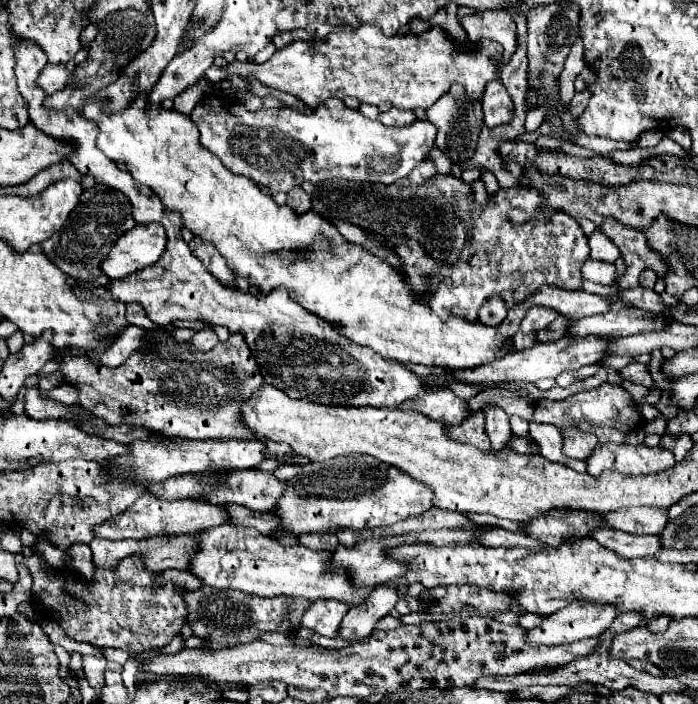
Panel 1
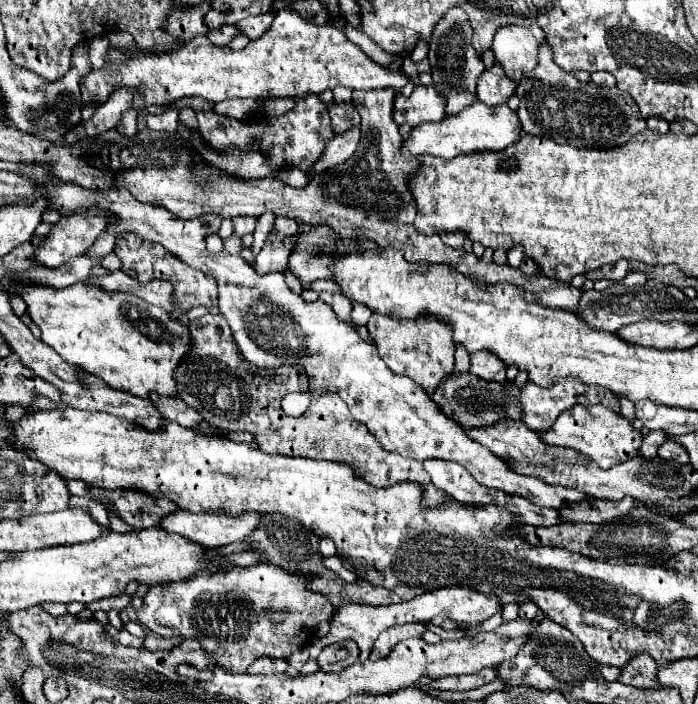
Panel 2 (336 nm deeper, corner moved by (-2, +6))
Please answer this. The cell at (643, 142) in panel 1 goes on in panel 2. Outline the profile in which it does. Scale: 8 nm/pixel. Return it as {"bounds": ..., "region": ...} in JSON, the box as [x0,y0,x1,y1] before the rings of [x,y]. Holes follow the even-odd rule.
{"bounds":[516,43,646,149],"region":[[[548,43],[540,47],[538,67],[532,71],[532,75],[520,81],[516,95],[520,97],[518,117],[524,131],[530,135],[544,135],[556,143],[608,149],[630,141],[630,137],[646,129],[646,121],[642,119],[638,105],[628,93],[622,93],[618,87],[608,89],[596,85],[594,89],[594,85],[578,81],[572,73],[566,73],[554,63]]]}

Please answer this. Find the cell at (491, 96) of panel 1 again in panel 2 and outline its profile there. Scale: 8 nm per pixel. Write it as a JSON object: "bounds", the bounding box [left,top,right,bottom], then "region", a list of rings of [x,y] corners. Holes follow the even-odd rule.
{"bounds":[476,65,516,105],"region":[[[494,65],[492,69],[480,75],[476,97],[486,105],[500,105],[500,103],[506,103],[510,95],[514,95],[514,89],[516,89],[516,83],[506,77],[500,65]]]}

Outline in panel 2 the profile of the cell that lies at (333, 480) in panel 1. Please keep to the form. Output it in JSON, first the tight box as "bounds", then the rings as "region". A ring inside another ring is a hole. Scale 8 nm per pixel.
{"bounds":[158,509,258,549],"region":[[[176,509],[168,515],[164,515],[158,525],[158,529],[162,529],[162,531],[184,535],[184,539],[200,545],[202,549],[214,549],[220,545],[228,545],[232,541],[244,541],[254,531],[254,527],[258,527],[258,515],[254,515],[254,513],[242,513],[238,517],[230,517],[224,513],[214,513],[214,511],[192,513],[186,509]]]}

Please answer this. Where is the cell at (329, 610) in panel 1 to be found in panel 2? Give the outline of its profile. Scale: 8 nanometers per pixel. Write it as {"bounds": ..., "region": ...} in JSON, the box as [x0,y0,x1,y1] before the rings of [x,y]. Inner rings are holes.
{"bounds":[305,585,502,661],"region":[[[448,585],[448,587],[440,587],[436,591],[428,591],[424,595],[414,597],[412,601],[400,601],[394,605],[380,605],[380,607],[372,607],[372,605],[352,605],[348,603],[348,607],[338,607],[334,617],[330,619],[330,633],[322,639],[311,641],[305,648],[310,654],[310,658],[317,659],[321,651],[326,645],[332,643],[340,643],[344,639],[354,639],[358,643],[360,649],[360,659],[366,661],[370,655],[370,649],[376,641],[376,637],[394,627],[394,625],[404,625],[404,623],[426,623],[430,619],[434,619],[436,615],[442,615],[446,619],[454,619],[460,623],[470,623],[470,625],[478,625],[486,619],[490,619],[498,609],[502,607],[500,599],[496,595],[484,595],[472,587],[464,587],[464,585]]]}

